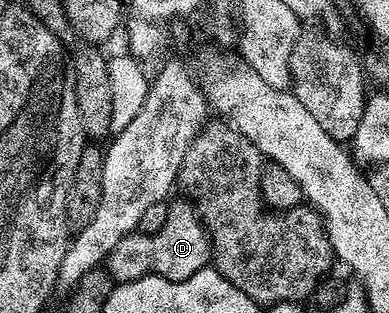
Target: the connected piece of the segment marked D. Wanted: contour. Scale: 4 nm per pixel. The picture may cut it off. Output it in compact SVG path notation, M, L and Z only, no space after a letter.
M186 198L174 200L172 199L168 203L168 217L161 230L153 234L133 231L125 238L121 238L121 242L117 242L117 246L113 246L113 250L107 255L105 261L105 271L115 284L133 282L142 276L160 276L170 280L184 280L197 274L197 270L208 267L211 258L211 240L207 237L207 230L195 212L194 204Z

